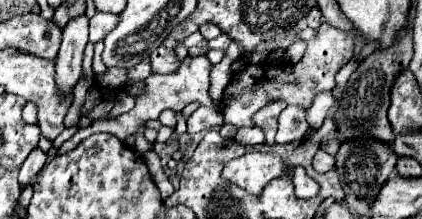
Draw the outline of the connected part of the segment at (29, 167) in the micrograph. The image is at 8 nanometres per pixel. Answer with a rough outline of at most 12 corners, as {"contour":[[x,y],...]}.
{"contour":[[36,146],[18,172],[20,186],[46,164],[46,154]]}

